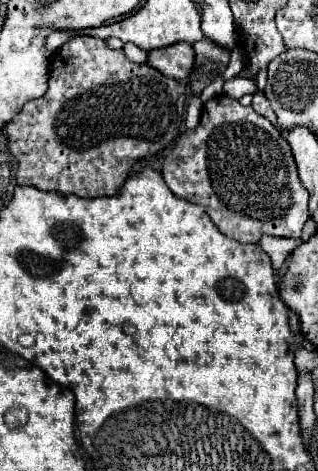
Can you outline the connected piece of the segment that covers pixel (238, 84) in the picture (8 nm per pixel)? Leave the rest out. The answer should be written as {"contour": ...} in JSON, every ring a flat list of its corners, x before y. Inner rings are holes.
{"contour":[[235,77,235,79,226,81,223,86,223,93,233,97,233,99,239,99,239,97,243,97,246,94,253,95,257,90,256,82,243,77]]}

